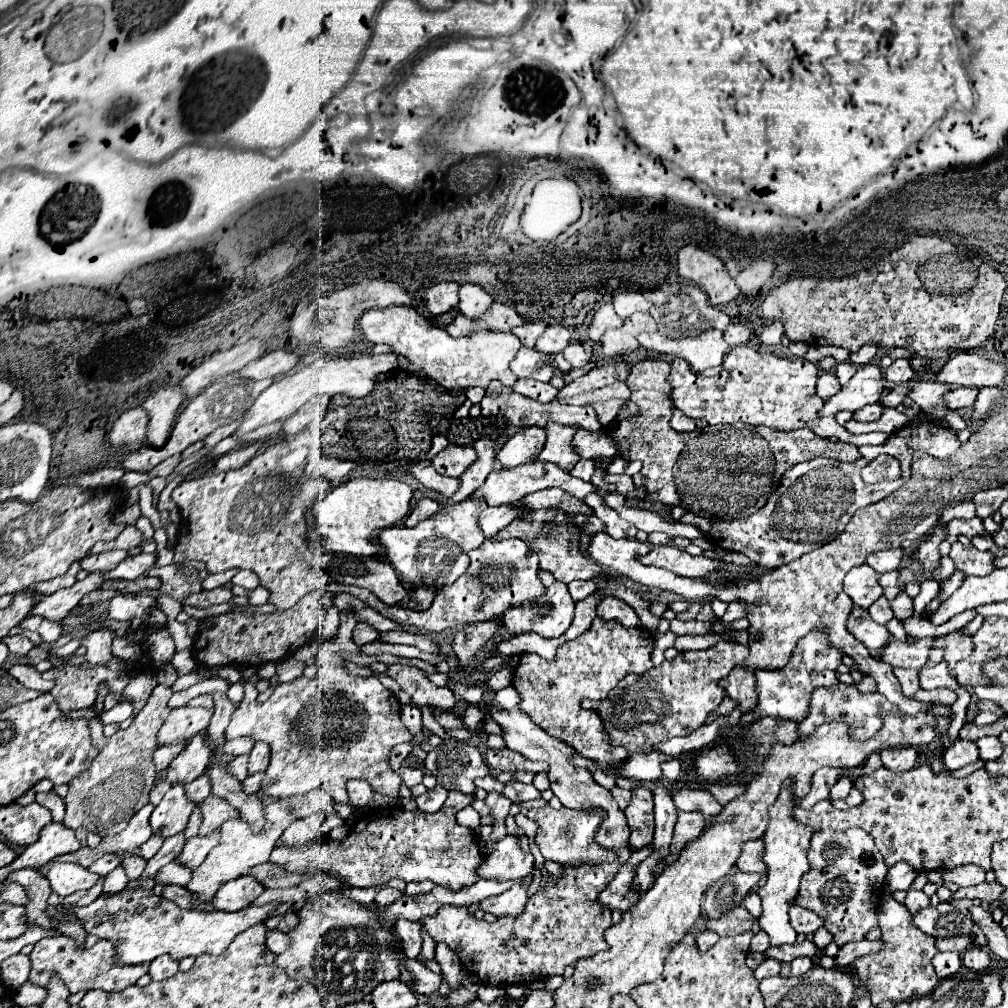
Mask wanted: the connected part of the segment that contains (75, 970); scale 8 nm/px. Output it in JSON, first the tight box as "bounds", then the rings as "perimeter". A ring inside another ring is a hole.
{"bounds":[30,936,150,992],"perimeter":[[[46,936],[44,940],[34,944],[34,950],[30,954],[32,960],[32,972],[30,972],[30,982],[38,984],[38,986],[46,986],[52,974],[60,974],[60,978],[64,980],[64,984],[68,986],[68,990],[80,992],[80,990],[108,990],[108,992],[120,992],[132,984],[136,984],[138,978],[148,973],[150,964],[140,964],[140,966],[122,966],[114,961],[113,952],[116,951],[118,942],[115,940],[98,940],[92,948],[88,950],[78,950],[74,938],[70,936]],[[107,955],[109,962],[104,960]]]}

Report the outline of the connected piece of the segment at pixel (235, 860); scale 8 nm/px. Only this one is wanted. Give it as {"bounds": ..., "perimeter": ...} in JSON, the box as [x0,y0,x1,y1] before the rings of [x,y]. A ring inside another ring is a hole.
{"bounds":[186,800,294,904],"perimeter":[[[274,800],[266,806],[266,814],[268,814],[268,824],[266,824],[266,830],[260,832],[258,836],[252,834],[248,822],[244,822],[242,818],[236,818],[236,820],[226,820],[222,826],[220,826],[220,844],[216,848],[212,848],[212,852],[208,854],[208,858],[204,860],[204,864],[200,864],[198,868],[192,870],[192,878],[190,882],[186,884],[186,888],[198,896],[200,904],[202,902],[212,902],[214,894],[218,892],[220,886],[224,886],[226,882],[242,876],[244,872],[248,872],[248,868],[252,866],[258,866],[258,864],[264,864],[268,862],[268,856],[272,852],[272,848],[276,846],[278,838],[282,836],[284,828],[288,828],[288,824],[294,820],[292,812],[290,812],[290,804],[286,800]]]}

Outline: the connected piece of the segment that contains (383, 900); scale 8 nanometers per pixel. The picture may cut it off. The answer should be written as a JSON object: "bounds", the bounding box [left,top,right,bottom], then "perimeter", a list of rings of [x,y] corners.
{"bounds":[376,886,402,906],"perimeter":[[[384,886],[384,888],[380,888],[380,892],[376,894],[376,902],[380,904],[380,906],[388,906],[388,904],[392,904],[392,902],[396,902],[398,898],[402,896],[402,892],[398,892],[396,888],[390,888],[390,886]]]}

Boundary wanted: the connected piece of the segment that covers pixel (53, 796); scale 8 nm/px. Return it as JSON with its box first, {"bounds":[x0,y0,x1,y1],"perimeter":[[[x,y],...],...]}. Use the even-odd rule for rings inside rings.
{"bounds":[36,790,64,822],"perimeter":[[[50,790],[46,794],[42,794],[42,792],[36,794],[36,802],[46,806],[52,812],[54,822],[62,822],[62,818],[64,818],[64,800],[54,790]]]}

